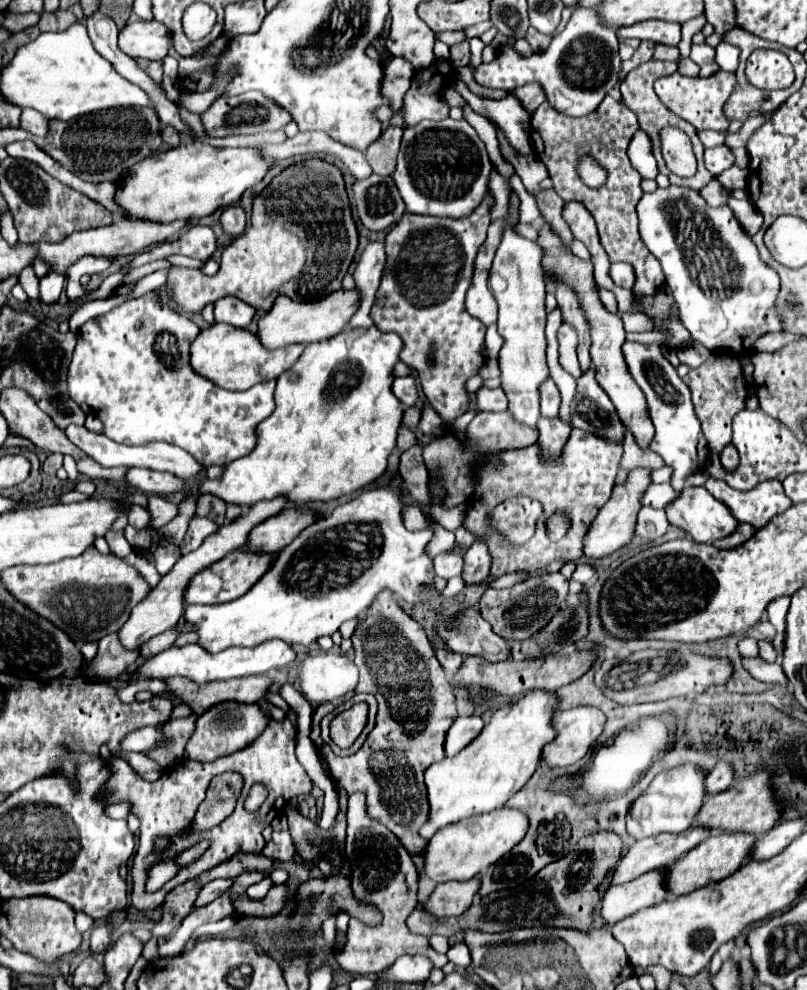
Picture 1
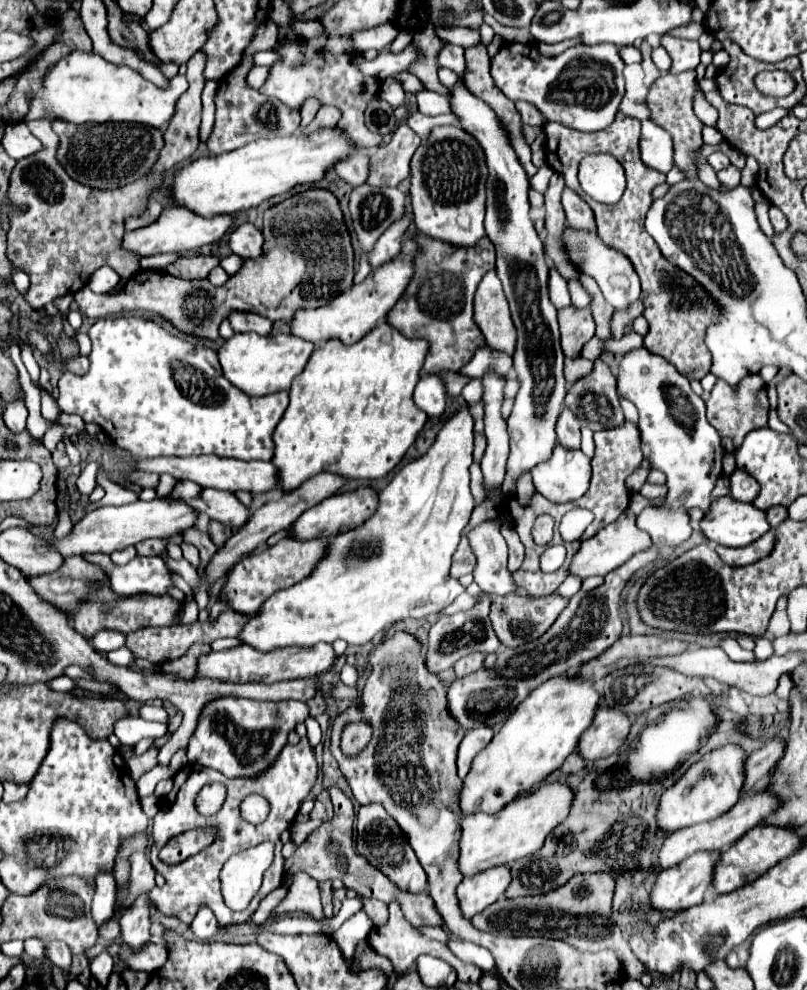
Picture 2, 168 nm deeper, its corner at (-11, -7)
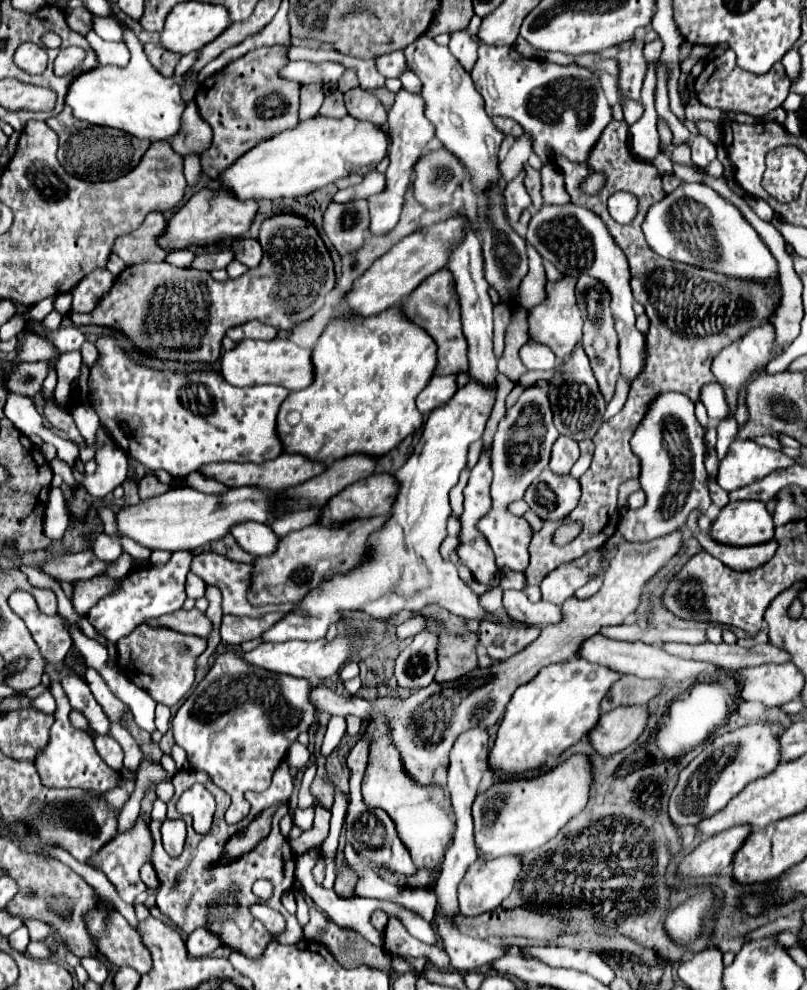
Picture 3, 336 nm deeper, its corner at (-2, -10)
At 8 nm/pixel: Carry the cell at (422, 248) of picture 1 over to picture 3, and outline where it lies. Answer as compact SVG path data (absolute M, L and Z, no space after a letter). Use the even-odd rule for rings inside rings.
M443 268L441 272L429 276L429 280L421 282L415 292L399 304L399 308L421 328L429 332L429 336L435 340L439 346L437 350L437 374L441 376L451 376L459 372L469 370L469 360L467 360L467 340L461 330L461 312L459 312L459 302L457 302L457 292L453 288L453 276L449 276L449 270Z

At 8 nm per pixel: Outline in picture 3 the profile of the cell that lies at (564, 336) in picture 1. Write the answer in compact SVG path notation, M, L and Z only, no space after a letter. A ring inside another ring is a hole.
M561 274L561 278L555 282L547 280L545 300L529 310L529 336L531 336L531 340L549 346L559 360L569 356L581 338L583 318L581 318L581 310L577 304L577 296L575 296L575 284L577 284L577 278L569 276L569 274Z

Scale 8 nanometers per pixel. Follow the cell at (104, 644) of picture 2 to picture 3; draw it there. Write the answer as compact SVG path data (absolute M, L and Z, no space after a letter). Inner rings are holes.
M181 550L181 552L173 552L171 560L165 566L145 564L145 568L131 570L121 580L121 592L117 592L117 596L105 596L105 600L101 600L97 606L91 608L87 620L109 642L117 642L119 638L133 632L139 624L143 624L151 618L159 618L159 616L171 614L175 610L181 610L183 602L187 598L187 594L185 594L185 576L189 572L191 560L193 560L193 554L187 552L187 550Z

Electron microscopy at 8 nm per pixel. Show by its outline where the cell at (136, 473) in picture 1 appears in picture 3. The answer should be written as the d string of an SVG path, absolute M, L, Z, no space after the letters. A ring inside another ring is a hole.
M241 524L231 532L239 546L253 556L269 556L279 546L279 536L265 524Z

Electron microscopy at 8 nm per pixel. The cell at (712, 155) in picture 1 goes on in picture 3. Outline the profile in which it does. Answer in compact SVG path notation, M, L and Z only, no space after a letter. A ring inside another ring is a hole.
M701 134L693 136L691 138L691 160L699 168L705 168L711 160L715 160L715 144Z

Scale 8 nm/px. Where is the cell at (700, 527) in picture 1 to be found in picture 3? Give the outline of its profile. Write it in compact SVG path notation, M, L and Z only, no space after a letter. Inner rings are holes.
M745 500L729 502L721 510L709 534L723 544L753 546L769 542L773 532L773 514L765 508L765 504L757 500Z

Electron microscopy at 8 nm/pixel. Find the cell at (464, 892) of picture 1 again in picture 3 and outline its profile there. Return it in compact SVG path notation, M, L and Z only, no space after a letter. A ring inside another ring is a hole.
M501 856L493 860L477 858L465 872L459 884L459 908L463 916L479 916L483 912L491 912L501 906L501 902L509 896L515 886L515 880L523 868L523 856Z

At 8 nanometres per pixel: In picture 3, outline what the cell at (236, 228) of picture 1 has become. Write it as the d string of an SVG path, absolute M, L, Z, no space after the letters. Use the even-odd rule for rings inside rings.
M239 238L233 242L233 252L235 252L235 258L239 262L243 262L245 266L249 268L255 268L259 262L261 262L261 246L257 240L251 240L251 238Z

